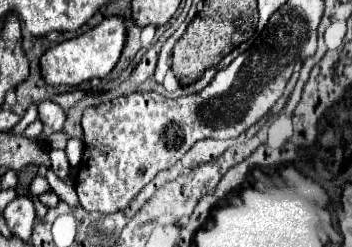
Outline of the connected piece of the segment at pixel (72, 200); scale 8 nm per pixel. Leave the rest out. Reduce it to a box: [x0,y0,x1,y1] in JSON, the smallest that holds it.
[46,169,79,208]

